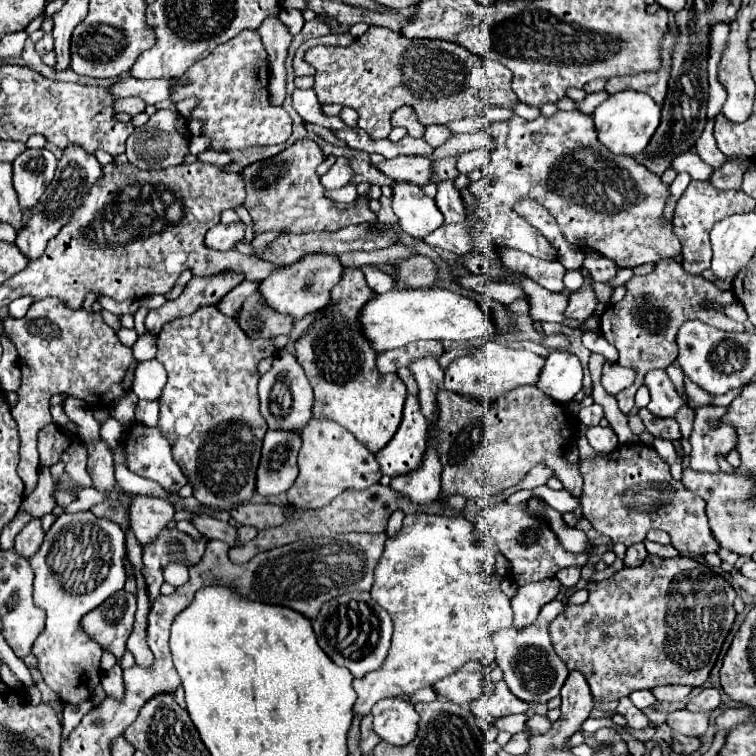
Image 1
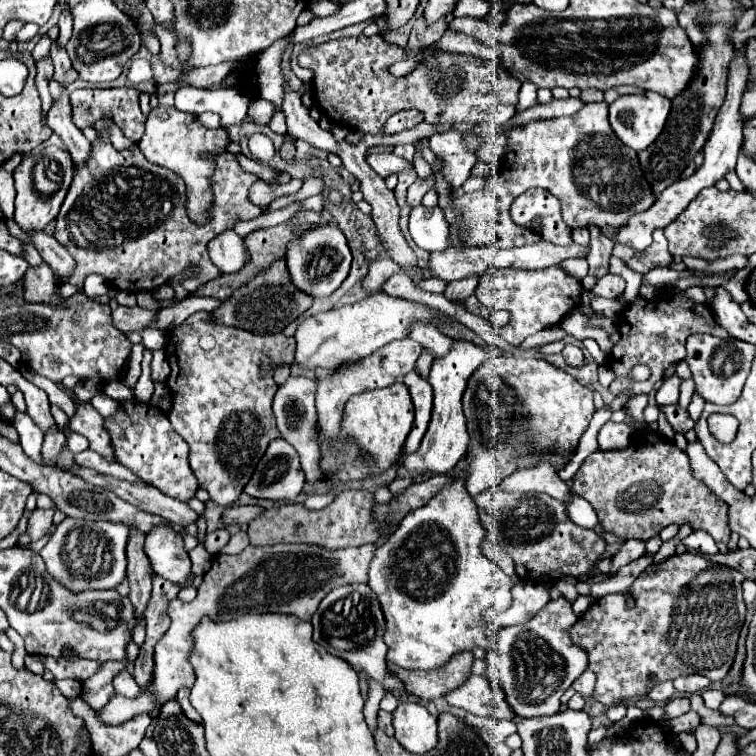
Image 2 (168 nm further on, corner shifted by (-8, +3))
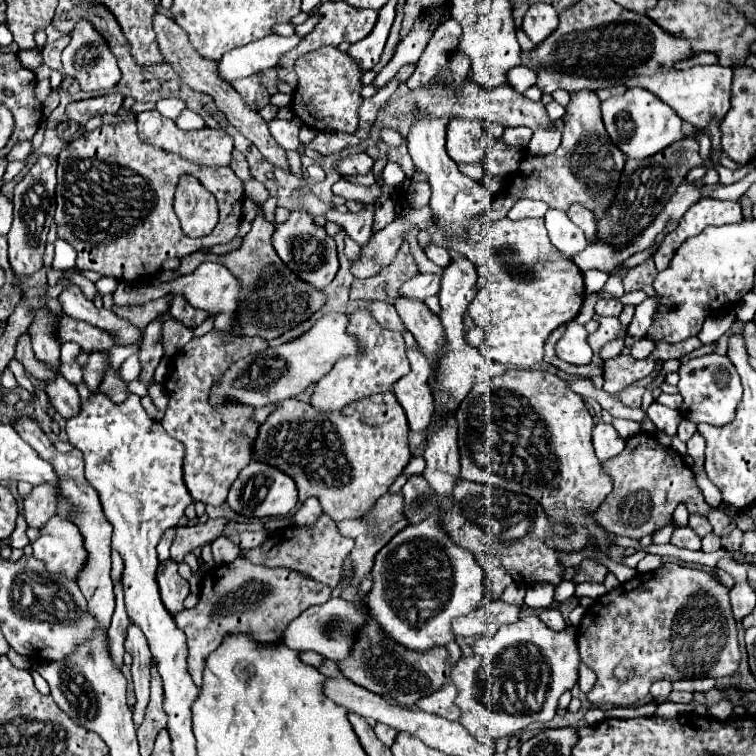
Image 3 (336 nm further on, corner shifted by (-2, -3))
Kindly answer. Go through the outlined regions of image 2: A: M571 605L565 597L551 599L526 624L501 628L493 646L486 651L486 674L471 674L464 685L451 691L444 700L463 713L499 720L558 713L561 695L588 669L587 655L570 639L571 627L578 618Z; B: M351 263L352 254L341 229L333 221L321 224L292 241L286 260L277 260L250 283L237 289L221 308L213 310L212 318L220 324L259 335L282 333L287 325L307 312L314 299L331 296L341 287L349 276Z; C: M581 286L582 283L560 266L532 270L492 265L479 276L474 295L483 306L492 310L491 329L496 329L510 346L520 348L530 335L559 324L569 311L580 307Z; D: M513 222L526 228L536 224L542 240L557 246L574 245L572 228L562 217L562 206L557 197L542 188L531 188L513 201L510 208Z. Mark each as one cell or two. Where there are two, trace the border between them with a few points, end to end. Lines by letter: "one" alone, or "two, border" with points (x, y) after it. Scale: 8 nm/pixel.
A: two, border (486, 674), (493, 683), (496, 683), (501, 688), (510, 708), (518, 716)
B: two, border (286, 260), (285, 266), (291, 283), (300, 292), (304, 292), (313, 299)
C: two, border (492, 310), (506, 309), (509, 312), (508, 321), (497, 330)
D: one

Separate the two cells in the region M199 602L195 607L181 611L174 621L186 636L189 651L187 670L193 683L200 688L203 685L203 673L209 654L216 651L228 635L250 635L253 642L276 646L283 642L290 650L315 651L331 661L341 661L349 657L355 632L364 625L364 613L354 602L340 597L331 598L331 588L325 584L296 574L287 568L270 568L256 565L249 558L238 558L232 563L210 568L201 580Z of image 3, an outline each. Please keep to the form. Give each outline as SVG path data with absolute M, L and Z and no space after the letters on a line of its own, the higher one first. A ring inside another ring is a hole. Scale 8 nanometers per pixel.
M238 558L232 563L210 568L201 580L201 592L199 602L195 607L181 611L174 621L186 636L189 651L187 670L193 679L193 683L200 688L203 685L203 673L209 654L216 651L228 635L246 634L250 635L253 642L258 644L276 646L282 643L282 635L286 627L296 617L313 605L321 605L331 598L331 588L325 584L308 579L305 575L296 574L287 568L270 568L256 565L249 558Z
M334 597L321 605L309 607L309 610L303 611L299 617L293 619L282 635L282 642L290 650L315 651L328 660L338 662L349 657L355 632L362 625L364 625L362 608L358 608L354 602Z

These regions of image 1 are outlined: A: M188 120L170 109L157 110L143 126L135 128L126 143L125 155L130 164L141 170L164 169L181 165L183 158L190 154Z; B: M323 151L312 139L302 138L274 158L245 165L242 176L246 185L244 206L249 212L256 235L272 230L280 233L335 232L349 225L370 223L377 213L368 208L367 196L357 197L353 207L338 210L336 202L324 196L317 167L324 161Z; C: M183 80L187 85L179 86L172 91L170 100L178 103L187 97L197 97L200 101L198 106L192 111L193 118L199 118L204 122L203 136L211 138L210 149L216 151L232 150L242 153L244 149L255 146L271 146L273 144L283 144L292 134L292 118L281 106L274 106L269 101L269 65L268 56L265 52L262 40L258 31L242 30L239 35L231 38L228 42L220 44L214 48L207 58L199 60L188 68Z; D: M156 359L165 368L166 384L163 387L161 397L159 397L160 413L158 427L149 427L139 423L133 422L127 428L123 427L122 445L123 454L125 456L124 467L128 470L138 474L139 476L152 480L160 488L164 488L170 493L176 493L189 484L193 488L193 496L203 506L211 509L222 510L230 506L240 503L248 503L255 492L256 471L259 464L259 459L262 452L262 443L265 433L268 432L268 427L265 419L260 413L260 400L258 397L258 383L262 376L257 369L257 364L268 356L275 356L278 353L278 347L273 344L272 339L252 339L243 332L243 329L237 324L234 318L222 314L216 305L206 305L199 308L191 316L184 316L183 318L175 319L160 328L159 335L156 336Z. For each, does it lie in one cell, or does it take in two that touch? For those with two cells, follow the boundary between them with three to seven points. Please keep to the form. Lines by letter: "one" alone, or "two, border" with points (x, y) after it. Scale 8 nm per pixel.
A: one
B: one
C: one
D: two, border (158, 426), (170, 444), (172, 457), (180, 467), (188, 483)

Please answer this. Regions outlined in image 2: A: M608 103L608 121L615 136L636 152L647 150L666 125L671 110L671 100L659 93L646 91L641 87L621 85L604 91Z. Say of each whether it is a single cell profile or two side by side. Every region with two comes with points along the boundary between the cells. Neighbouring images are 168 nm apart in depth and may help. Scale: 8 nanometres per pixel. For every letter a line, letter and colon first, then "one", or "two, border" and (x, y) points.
A: two, border (646, 92), (621, 94), (608, 104)

